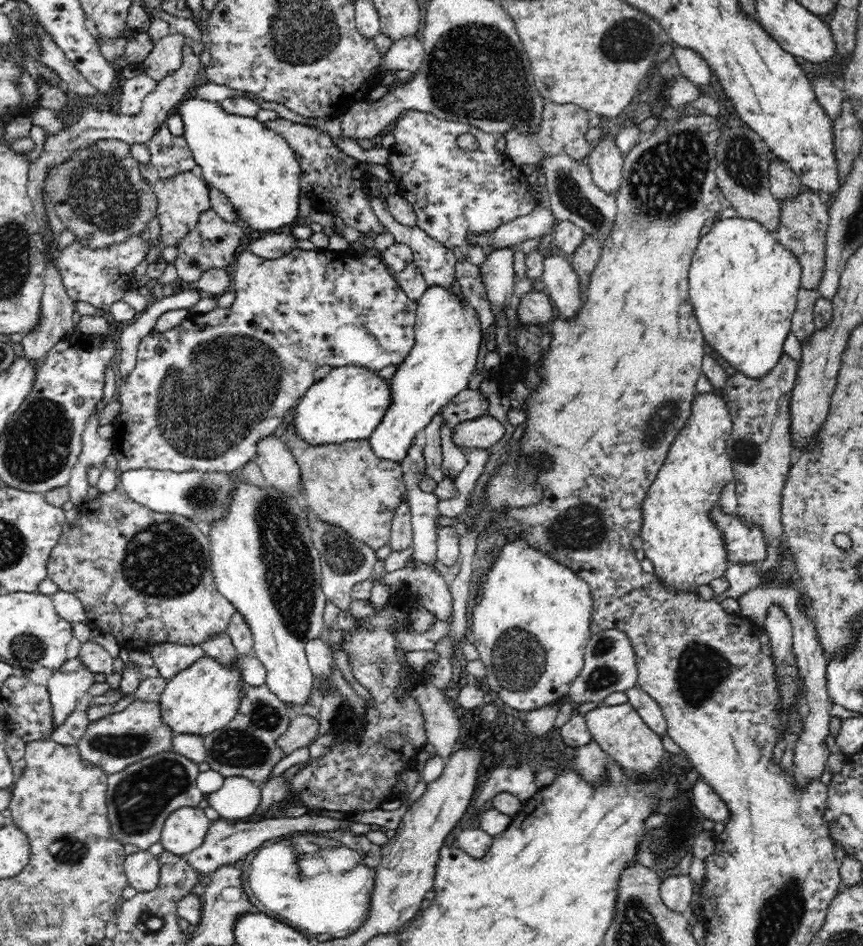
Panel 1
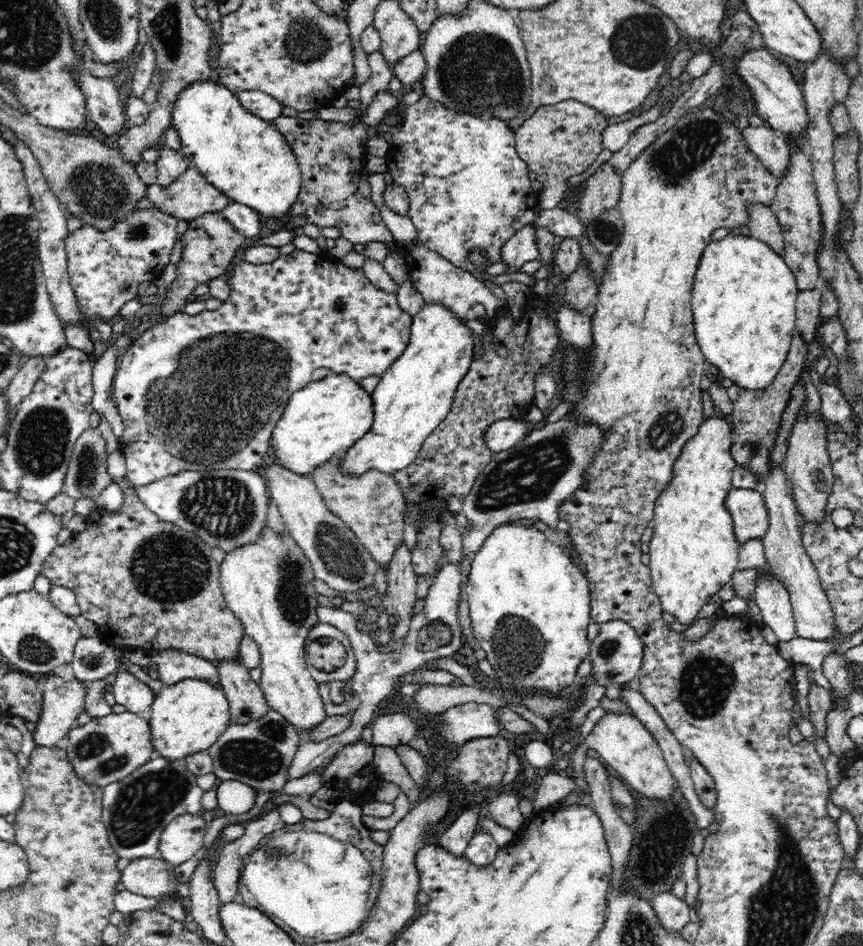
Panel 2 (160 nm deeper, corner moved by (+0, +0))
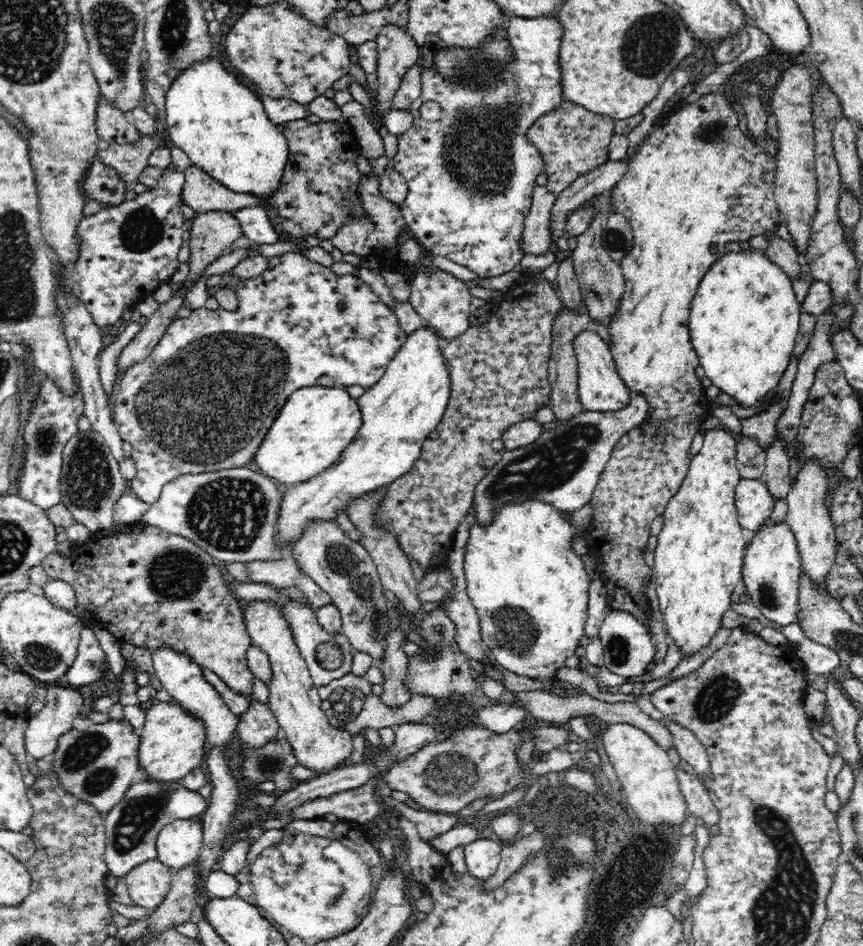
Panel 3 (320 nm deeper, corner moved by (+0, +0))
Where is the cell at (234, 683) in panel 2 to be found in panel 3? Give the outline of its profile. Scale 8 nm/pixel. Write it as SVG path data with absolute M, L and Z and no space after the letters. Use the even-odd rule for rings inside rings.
M252 692L246 695L252 697L252 704L238 716L236 731L240 740L250 748L262 748L280 735L279 722L268 704L257 701Z

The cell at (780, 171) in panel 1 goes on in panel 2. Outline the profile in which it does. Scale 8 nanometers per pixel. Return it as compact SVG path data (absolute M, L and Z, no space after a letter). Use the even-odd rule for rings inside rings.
M747 124L744 125L742 137L747 147L776 179L780 180L786 174L790 162L789 146L777 131Z

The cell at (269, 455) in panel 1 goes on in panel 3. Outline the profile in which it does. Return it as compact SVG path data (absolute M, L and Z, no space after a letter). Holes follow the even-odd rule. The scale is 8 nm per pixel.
M324 518L309 523L302 537L291 544L290 550L301 570L330 595L331 603L340 611L341 630L349 638L351 648L370 654L372 666L378 667L386 652L390 617L385 588L370 553L360 543L349 539L336 521L332 523Z

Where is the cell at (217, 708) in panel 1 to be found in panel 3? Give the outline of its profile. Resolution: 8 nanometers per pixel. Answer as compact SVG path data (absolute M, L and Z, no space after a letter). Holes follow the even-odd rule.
M153 702L146 706L144 728L138 732L139 768L141 778L161 780L170 783L180 781L194 768L202 764L207 754L206 731L204 723L193 714L186 712L177 702Z

